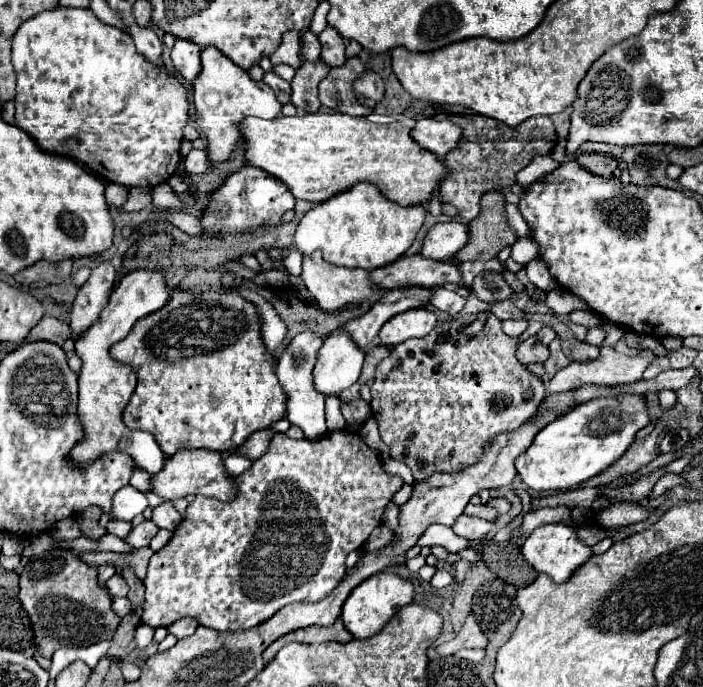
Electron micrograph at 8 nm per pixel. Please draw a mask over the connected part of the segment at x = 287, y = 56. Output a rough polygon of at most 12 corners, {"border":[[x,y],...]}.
{"border":[[284,33],[272,65],[302,65],[300,33]]}

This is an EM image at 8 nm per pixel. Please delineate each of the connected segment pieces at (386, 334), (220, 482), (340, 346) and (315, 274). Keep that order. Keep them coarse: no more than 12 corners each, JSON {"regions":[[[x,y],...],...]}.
{"regions":[[[410,309],[380,329],[380,341],[394,347],[424,337],[436,325],[436,315]],[[178,451],[154,475],[154,493],[230,501],[238,491],[224,455]],[[342,327],[318,351],[314,383],[330,397],[354,385],[366,353]],[[304,255],[302,281],[320,309],[374,303],[368,271]]]}

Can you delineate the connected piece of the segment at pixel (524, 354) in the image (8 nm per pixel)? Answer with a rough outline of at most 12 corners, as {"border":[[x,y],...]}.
{"border":[[528,337],[516,349],[518,361],[544,363],[550,357],[538,337]]}

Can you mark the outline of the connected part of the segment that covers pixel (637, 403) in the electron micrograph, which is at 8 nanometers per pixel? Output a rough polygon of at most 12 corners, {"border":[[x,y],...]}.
{"border":[[600,397],[516,459],[536,491],[608,469],[650,423],[644,397]]}

